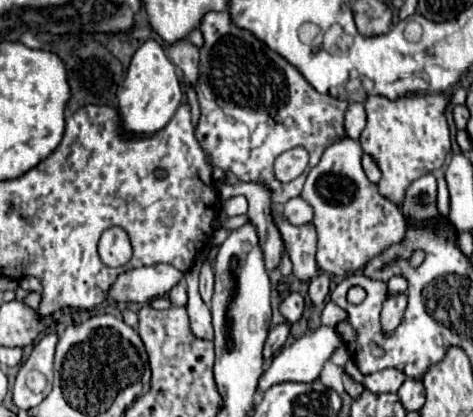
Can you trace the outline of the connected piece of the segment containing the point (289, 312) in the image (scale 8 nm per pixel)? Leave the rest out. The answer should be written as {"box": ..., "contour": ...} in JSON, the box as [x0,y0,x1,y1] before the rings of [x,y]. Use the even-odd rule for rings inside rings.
{"box":[280,291,306,323],"contour":[[[290,291],[290,293],[284,297],[284,301],[280,303],[280,311],[282,311],[282,315],[284,315],[284,319],[286,319],[288,323],[300,321],[302,315],[304,315],[304,307],[306,307],[304,297],[302,297],[300,293],[294,293],[294,291]]]}

